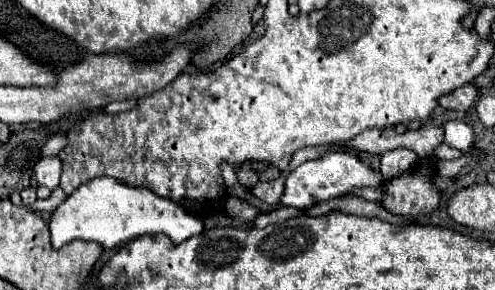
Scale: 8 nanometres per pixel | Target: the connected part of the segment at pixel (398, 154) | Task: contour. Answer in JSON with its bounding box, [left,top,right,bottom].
[381,149,417,181]

